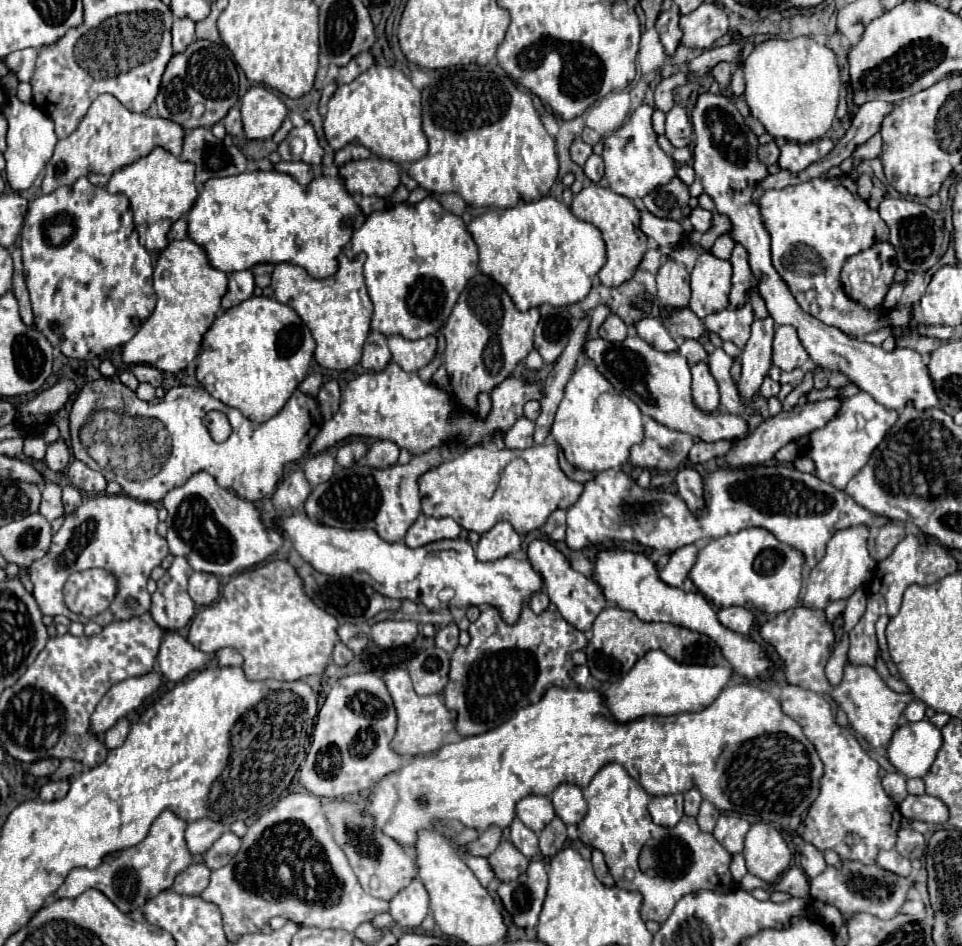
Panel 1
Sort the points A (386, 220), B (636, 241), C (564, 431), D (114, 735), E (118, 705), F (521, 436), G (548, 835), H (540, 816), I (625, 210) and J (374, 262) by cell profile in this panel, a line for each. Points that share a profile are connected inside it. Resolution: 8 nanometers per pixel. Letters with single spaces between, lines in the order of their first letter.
A J
B I
C
D
E
F
G
H

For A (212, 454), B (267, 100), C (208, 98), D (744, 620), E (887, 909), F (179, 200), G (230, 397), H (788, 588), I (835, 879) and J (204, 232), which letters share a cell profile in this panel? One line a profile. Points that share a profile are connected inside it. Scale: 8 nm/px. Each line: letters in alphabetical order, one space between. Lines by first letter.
A
B
C
D
E I
F
G
H
J

